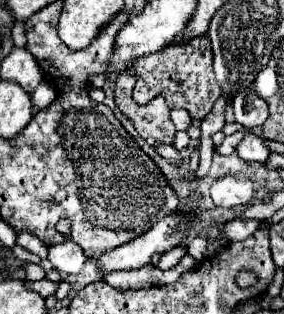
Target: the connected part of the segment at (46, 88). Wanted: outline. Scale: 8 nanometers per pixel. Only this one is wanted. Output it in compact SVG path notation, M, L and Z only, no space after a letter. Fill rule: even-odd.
M42 81L42 83L36 87L36 91L32 93L32 101L34 101L34 105L36 105L38 109L44 109L44 107L52 101L52 83Z

